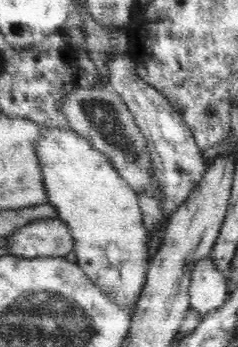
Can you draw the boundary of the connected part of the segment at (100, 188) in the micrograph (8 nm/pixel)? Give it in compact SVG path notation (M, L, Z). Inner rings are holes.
M46 127L35 142L35 151L48 195L47 203L56 209L57 218L70 228L70 235L74 239L74 254L78 257L76 264L94 285L112 297L116 305L133 312L144 289L152 256L149 233L144 227L139 207L139 194L114 169L104 153L96 150L88 139L72 129Z

